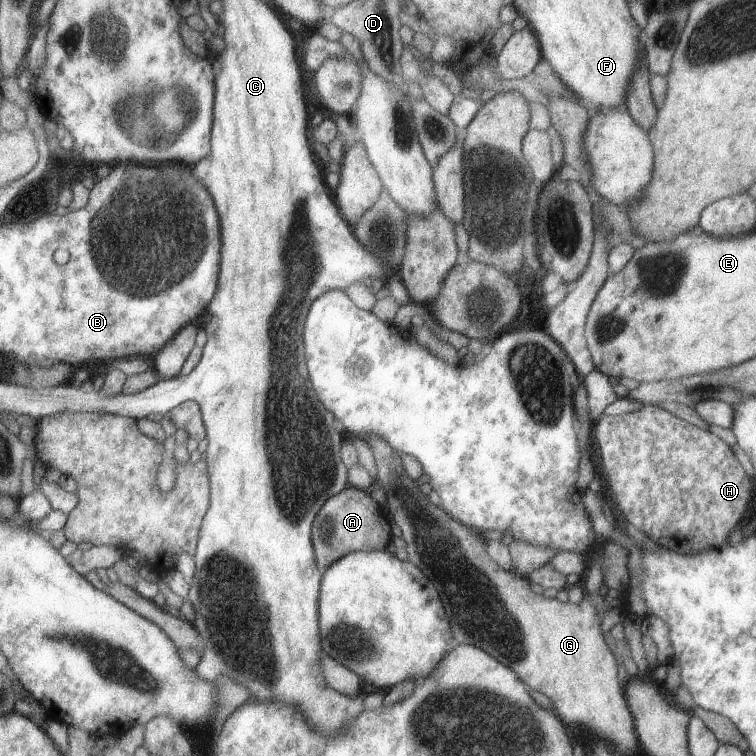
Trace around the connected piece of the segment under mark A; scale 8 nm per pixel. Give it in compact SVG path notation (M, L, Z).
M350 485L332 496L316 516L311 533L316 565L324 572L330 564L349 553L385 550L392 541L391 526L392 521L387 513L369 494Z

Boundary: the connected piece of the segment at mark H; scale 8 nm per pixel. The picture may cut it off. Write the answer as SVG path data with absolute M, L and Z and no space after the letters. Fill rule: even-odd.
M651 404L643 405L638 411L622 414L622 416L604 415L600 421L596 421L595 423L594 440L596 440L596 444L600 448L600 456L602 456L601 472L604 474L604 480L608 485L608 493L614 496L613 500L616 500L618 503L618 508L622 511L628 523L646 533L650 539L654 540L663 548L680 553L694 553L695 551L702 551L711 547L720 547L720 545L728 541L730 530L740 522L742 512L750 504L750 498L752 498L752 482L750 482L751 478L748 477L742 464L740 464L738 458L734 455L732 448L722 438L711 434L709 430L697 428L677 418L674 414L663 410L659 405Z

